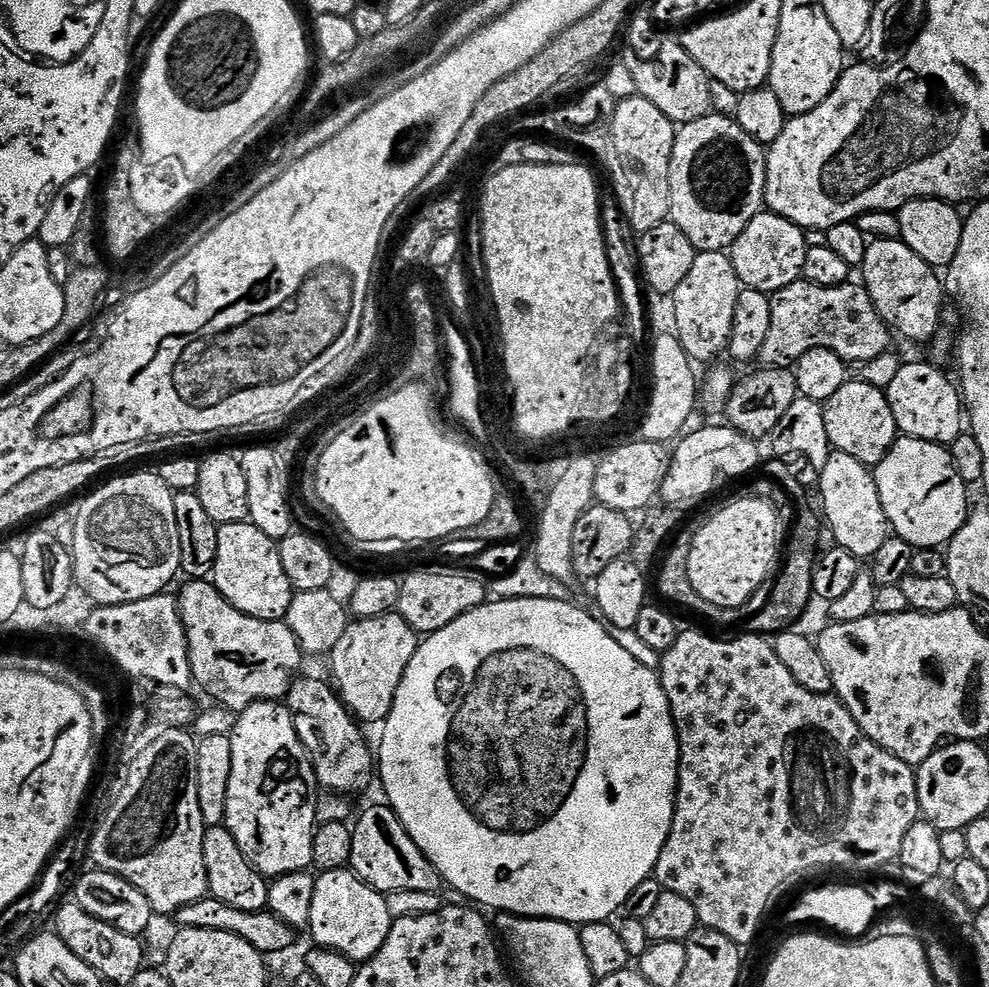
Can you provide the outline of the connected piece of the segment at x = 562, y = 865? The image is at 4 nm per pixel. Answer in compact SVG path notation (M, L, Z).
M522 597L520 600L493 599L485 602L480 607L462 614L450 626L442 630L425 635L417 643L414 658L410 658L410 666L406 666L406 674L402 674L402 682L396 691L394 706L390 710L387 720L383 721L384 733L380 736L380 748L378 744L378 780L384 783L384 792L388 807L396 811L396 817L406 826L410 838L426 854L426 858L436 867L441 881L448 884L456 892L465 896L465 901L479 906L481 909L497 908L500 914L511 914L513 916L539 916L541 920L564 920L573 926L586 924L603 924L613 919L615 912L623 909L626 898L635 890L643 880L649 879L656 871L658 854L662 854L662 846L666 846L666 838L670 834L672 815L676 812L676 787L678 786L678 774L680 773L680 743L676 733L676 723L670 710L670 702L666 698L666 690L662 690L657 669L647 668L626 646L618 646L614 642L611 631L595 615L591 616L584 608L579 608L575 602L552 601L546 597L532 598Z

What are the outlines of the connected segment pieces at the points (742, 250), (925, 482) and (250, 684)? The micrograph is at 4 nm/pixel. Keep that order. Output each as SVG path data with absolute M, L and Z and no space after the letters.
M761 210L746 226L746 230L742 230L730 249L732 265L741 285L771 294L801 279L809 250L804 234L805 229L794 222L773 212Z
M901 435L890 446L886 458L875 465L874 475L891 531L914 549L939 549L947 545L966 522L970 488L958 474L951 451L945 445Z
M189 579L178 591L178 603L182 626L186 630L186 642L190 654L190 666L192 667L192 679L197 685L201 684L217 705L231 709L239 714L254 702L259 700L283 701L288 695L293 680L297 679L301 671L300 658L302 651L299 642L284 620L259 620L250 618L250 614L242 614L212 583L211 579Z

